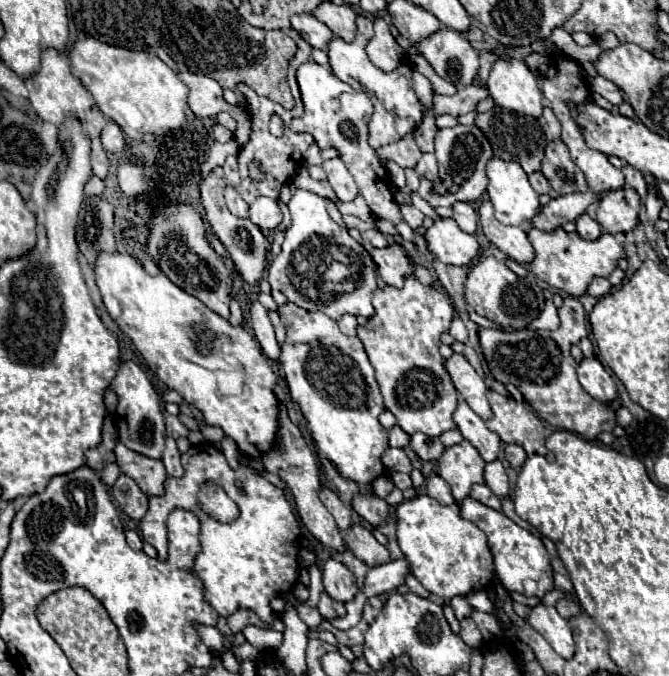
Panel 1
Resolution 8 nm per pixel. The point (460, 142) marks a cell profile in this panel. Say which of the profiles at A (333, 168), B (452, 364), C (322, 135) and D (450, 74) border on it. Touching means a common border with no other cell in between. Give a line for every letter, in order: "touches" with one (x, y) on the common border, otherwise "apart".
A: apart
B: apart
C: apart
D: apart

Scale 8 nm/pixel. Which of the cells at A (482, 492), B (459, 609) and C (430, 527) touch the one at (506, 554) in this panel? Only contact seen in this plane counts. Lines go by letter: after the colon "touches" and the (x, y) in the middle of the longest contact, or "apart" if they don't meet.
A: touches (484, 503)
B: apart
C: touches (481, 531)

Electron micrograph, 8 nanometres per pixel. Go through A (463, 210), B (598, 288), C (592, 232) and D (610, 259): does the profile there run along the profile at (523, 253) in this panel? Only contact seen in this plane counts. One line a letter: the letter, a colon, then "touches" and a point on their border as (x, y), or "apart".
A: touches (478, 219)
B: apart
C: apart
D: touches (532, 246)

